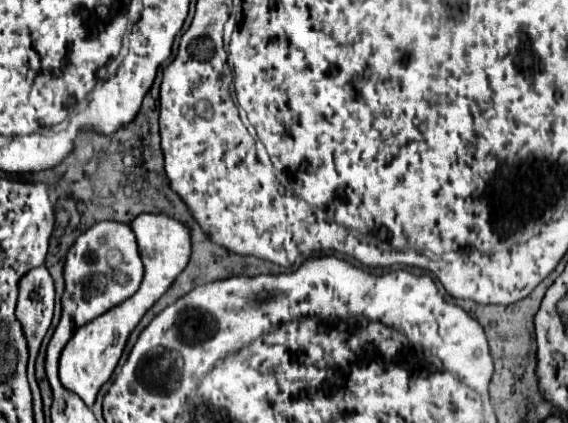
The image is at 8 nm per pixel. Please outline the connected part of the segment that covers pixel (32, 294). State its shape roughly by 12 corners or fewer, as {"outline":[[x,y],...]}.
{"outline":[[47,268],[21,278],[17,316],[33,370],[53,318],[55,290]]}

